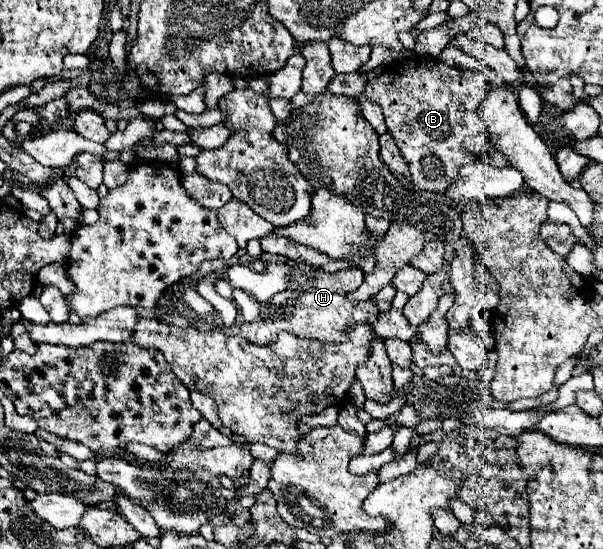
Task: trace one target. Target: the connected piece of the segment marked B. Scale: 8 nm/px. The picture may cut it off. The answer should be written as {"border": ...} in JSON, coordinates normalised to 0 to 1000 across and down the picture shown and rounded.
{"border":[[[678,104],[648,115],[629,140],[609,148],[602,169],[595,169],[589,184],[615,184],[632,195],[642,239],[655,250],[672,297],[682,304],[682,330],[698,348],[731,352],[741,344],[741,337],[748,337],[748,330],[755,330],[768,301],[791,293],[791,286],[811,268],[808,231],[794,220],[791,195],[804,182],[814,160],[799,131],[745,122],[715,104]]]}

